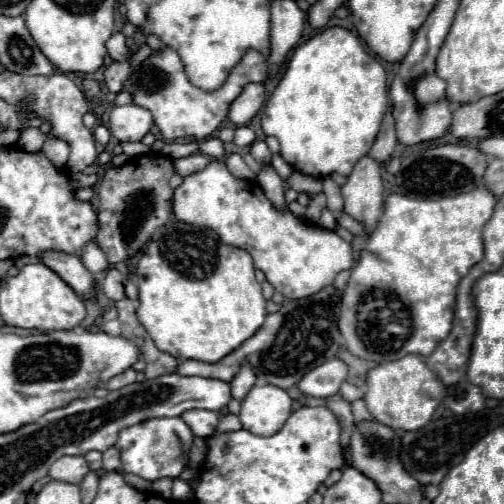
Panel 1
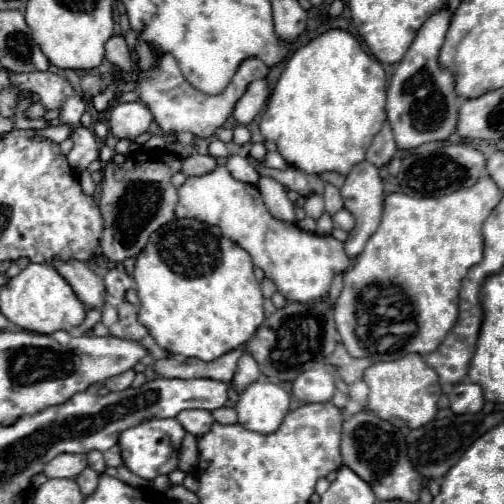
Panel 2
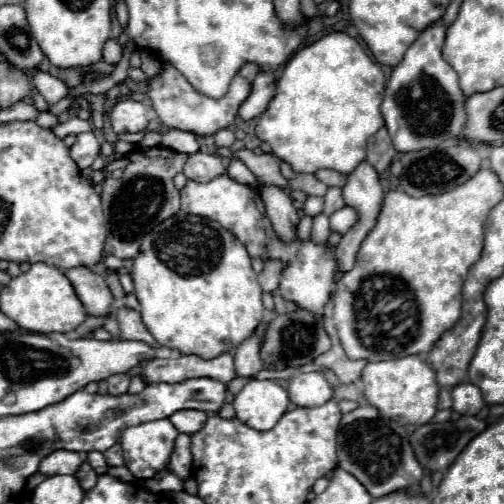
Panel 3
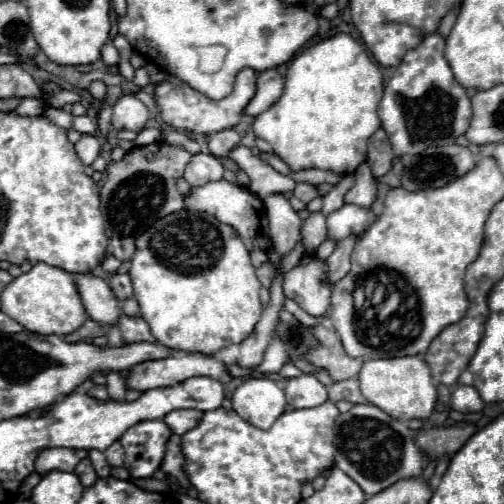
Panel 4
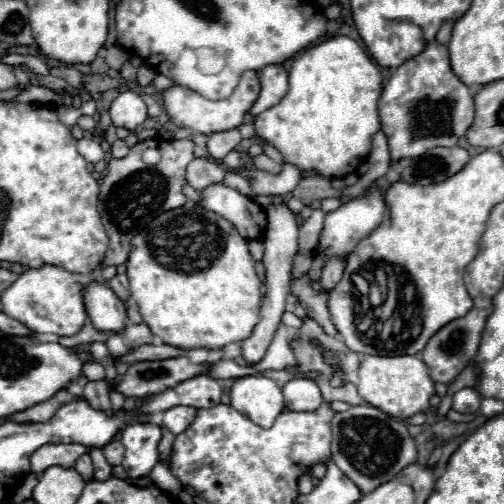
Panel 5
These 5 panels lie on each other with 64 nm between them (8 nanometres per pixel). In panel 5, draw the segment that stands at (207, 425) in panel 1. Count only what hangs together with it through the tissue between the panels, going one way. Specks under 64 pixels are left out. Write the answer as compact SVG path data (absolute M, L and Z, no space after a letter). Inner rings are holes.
M176 406L176 408L170 408L168 412L164 412L162 426L168 428L172 434L180 434L192 424L194 416L196 416L196 408L192 408L192 406Z

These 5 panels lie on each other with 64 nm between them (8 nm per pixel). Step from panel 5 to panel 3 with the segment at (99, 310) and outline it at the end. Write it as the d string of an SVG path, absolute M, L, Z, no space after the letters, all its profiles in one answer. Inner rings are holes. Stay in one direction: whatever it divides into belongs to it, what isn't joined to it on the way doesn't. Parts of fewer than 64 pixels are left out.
M70 268L64 270L72 286L76 288L76 294L80 296L80 302L84 304L86 312L90 316L110 316L112 314L112 292L106 286L106 280L98 274L94 274L90 268Z

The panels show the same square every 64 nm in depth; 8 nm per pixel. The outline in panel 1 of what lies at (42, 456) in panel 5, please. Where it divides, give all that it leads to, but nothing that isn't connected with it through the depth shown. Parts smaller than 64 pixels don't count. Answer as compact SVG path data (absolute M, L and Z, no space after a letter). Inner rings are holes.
M62 456L60 460L56 460L56 464L52 464L52 468L48 470L48 476L52 480L80 484L80 480L88 474L88 470L90 468L84 456Z

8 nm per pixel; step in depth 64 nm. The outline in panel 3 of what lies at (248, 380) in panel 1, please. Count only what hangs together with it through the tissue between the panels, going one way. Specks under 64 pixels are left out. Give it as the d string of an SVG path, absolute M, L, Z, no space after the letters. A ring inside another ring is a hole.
M258 328L248 340L244 340L244 344L238 346L236 356L234 356L234 366L236 366L236 374L238 376L254 376L264 368L264 362L260 358L260 344L264 338L264 330Z

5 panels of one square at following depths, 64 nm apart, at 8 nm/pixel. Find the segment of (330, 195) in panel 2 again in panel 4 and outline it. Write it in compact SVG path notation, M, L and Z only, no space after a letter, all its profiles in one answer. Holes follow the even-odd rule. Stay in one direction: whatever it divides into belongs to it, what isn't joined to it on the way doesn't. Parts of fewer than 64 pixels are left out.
M348 174L344 176L336 188L332 188L322 200L324 200L324 206L322 206L322 214L330 214L334 210L338 210L342 204L344 204L344 194L348 192L348 188L352 188L352 180L354 176Z

